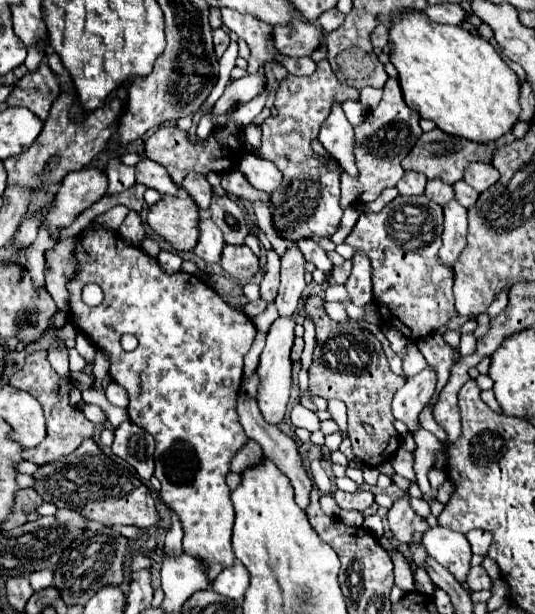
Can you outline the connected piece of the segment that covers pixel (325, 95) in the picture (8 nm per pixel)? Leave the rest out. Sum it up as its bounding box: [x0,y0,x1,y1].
[260,59,360,241]

